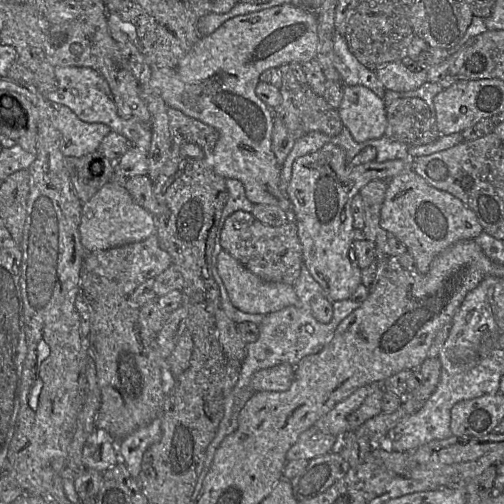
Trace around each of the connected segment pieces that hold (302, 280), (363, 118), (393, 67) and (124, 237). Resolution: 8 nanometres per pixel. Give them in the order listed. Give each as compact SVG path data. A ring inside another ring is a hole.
M305 264L302 265L301 273L294 283L294 290L298 297L296 305L288 306L265 315L259 324L259 337L256 341L247 343L246 357L242 362L237 383L225 399L223 417L215 437L207 447L205 462L197 482L204 482L220 443L237 428L240 411L254 393L251 386L253 375L259 370L281 363L295 366L304 357L318 353L327 344L340 322L361 305L361 303L351 299L335 301L333 302L333 317L331 321L321 323L316 320L311 309L311 299L316 295L323 295L323 289L313 278ZM299 336L307 338L305 345L299 344Z
M362 85L344 86L343 99L337 108L344 127L356 142L378 139L385 135L387 127L386 105L382 98Z
M402 61L381 65L375 73L386 90L397 92L415 90L427 81L426 69L411 71Z
M123 183L105 184L82 206L79 233L81 243L88 253L140 242L156 231L156 218L134 201Z

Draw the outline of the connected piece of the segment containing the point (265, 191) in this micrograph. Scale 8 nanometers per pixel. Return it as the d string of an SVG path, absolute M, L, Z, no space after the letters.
M282 4L250 14L235 16L214 32L200 37L191 50L174 67L153 68L150 88L158 93L168 107L180 110L219 132L212 151L215 172L223 178L241 181L246 197L253 204L292 209L288 196L280 190L281 166L272 151L274 113L256 94L262 72L293 62L303 63L316 58L319 45L318 20L313 11L292 4Z

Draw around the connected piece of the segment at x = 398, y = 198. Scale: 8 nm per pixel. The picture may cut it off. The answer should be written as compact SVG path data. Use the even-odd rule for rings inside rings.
M412 167L387 183L380 226L407 247L419 273L426 274L433 259L450 245L460 240L475 239L483 231L473 210L452 194L429 185Z

